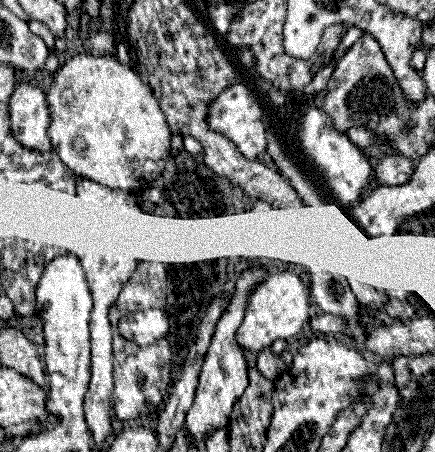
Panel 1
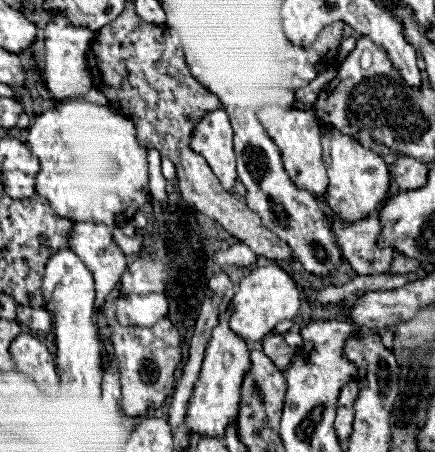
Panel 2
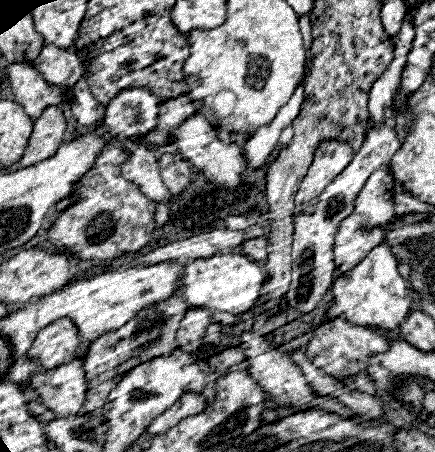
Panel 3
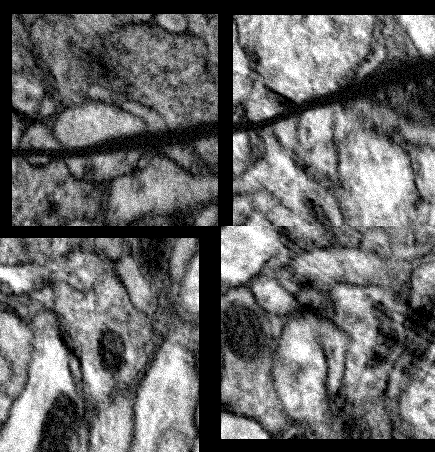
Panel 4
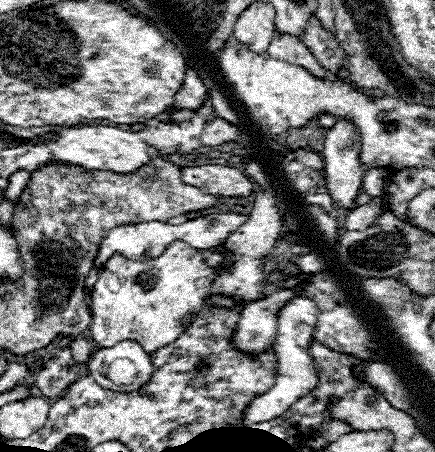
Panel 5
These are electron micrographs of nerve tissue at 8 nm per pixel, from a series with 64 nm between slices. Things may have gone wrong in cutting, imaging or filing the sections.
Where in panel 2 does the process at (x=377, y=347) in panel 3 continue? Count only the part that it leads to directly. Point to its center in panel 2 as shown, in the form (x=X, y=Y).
(x=360, y=242)

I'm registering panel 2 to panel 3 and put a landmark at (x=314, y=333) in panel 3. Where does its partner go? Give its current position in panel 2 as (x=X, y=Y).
(x=352, y=262)

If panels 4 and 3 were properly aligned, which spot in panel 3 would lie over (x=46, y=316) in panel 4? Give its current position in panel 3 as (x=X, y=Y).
(x=80, y=157)

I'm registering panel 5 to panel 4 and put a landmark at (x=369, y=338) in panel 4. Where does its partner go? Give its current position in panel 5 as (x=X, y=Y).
(x=419, y=141)

